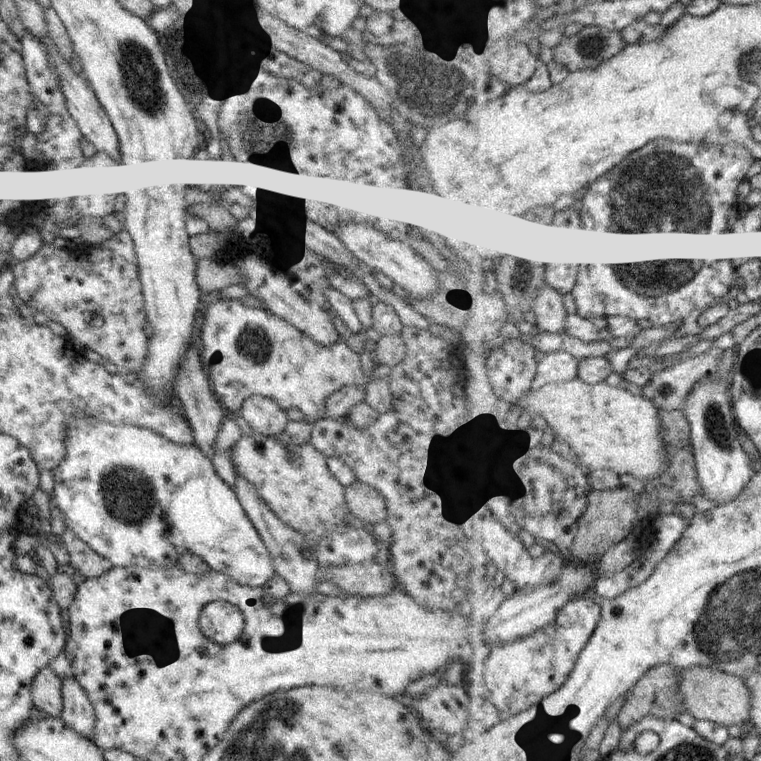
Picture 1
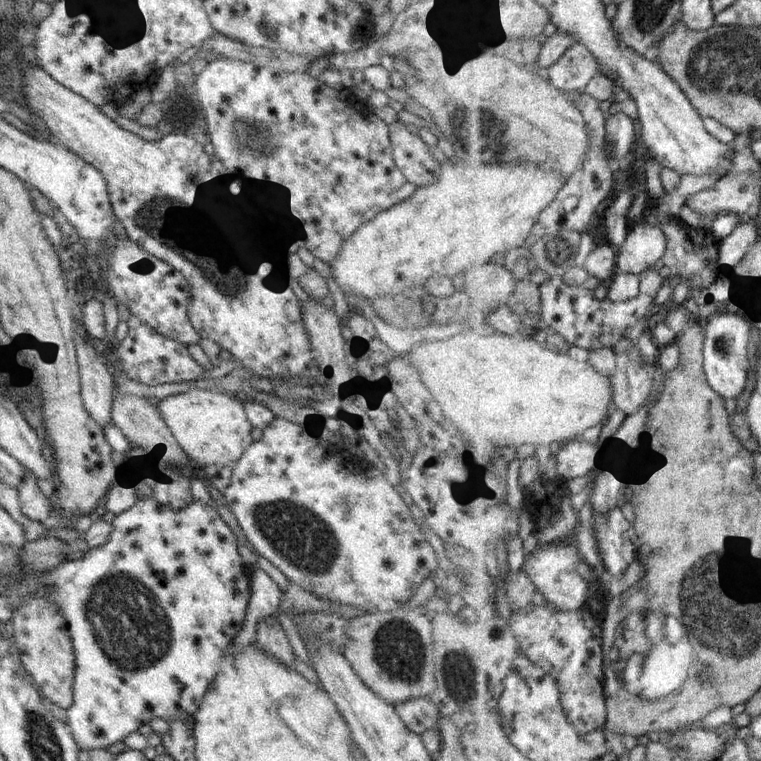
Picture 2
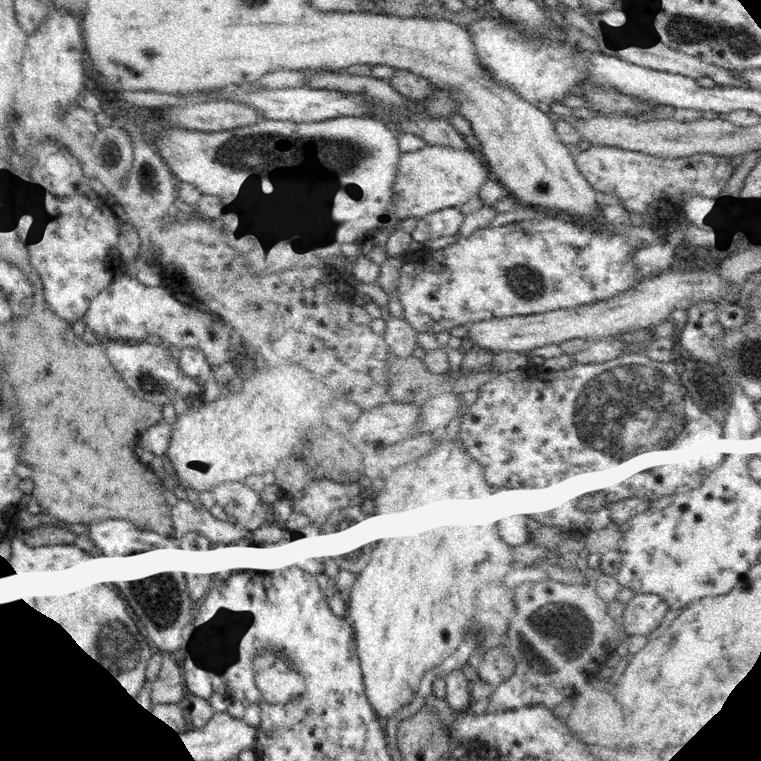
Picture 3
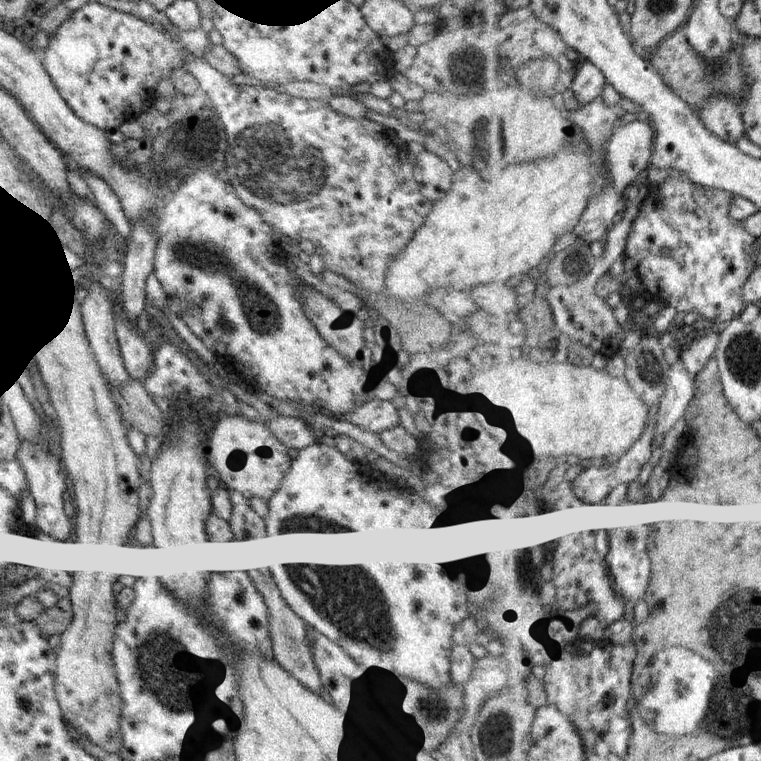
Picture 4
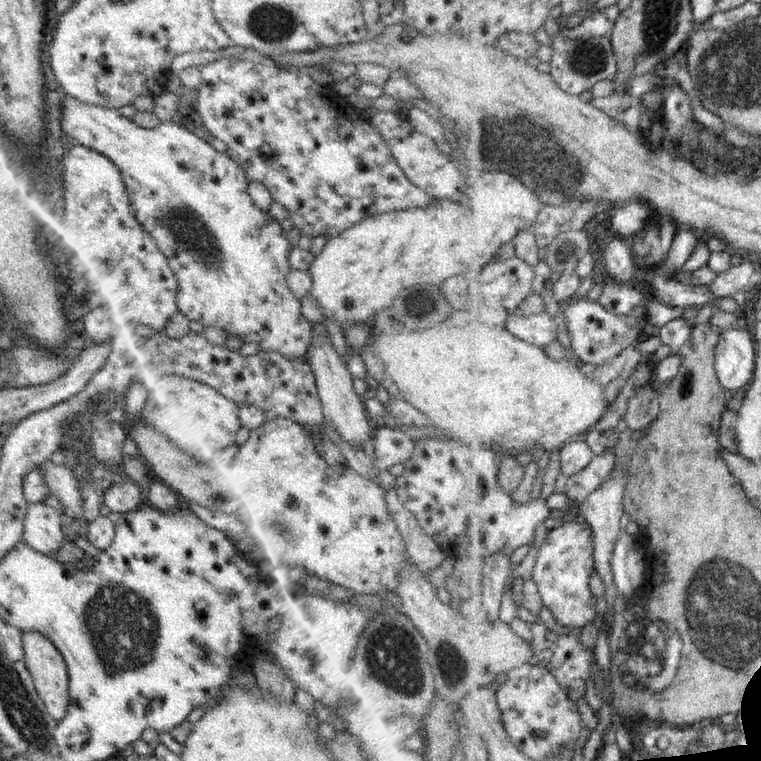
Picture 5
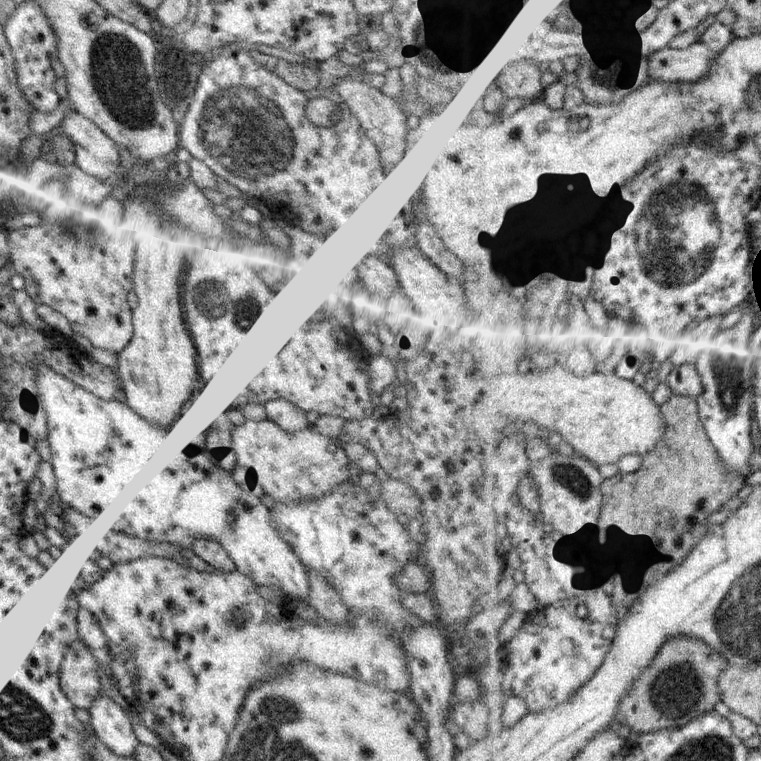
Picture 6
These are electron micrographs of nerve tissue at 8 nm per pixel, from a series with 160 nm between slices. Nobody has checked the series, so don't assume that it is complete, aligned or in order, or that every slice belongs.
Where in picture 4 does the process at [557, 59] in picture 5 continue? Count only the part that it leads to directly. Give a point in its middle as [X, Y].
[590, 83]

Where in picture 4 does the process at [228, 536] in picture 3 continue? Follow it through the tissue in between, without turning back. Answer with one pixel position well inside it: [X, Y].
[682, 387]

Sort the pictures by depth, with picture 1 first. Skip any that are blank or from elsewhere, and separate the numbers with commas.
1, 6, 3, 4, 2, 5

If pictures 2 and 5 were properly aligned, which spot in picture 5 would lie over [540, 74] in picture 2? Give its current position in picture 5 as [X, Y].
[542, 75]

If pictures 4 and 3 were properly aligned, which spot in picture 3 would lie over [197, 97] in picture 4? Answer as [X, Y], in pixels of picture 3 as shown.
[736, 411]

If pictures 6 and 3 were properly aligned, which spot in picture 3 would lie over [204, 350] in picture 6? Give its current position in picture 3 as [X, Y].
[517, 219]

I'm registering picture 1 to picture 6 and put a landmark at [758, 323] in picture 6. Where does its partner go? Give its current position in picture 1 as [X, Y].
[751, 322]

